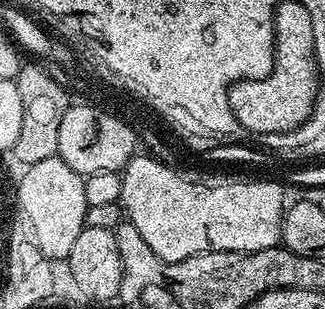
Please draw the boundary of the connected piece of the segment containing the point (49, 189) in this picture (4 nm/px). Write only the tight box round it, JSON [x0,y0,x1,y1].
[16,156,89,260]

